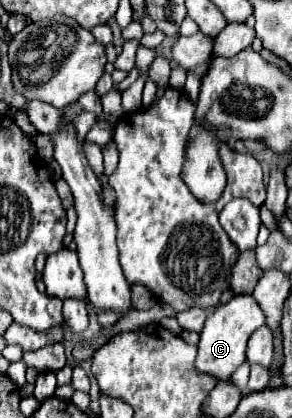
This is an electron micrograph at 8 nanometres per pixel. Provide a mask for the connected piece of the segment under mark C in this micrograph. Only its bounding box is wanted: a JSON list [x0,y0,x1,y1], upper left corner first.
[195,295,265,379]

